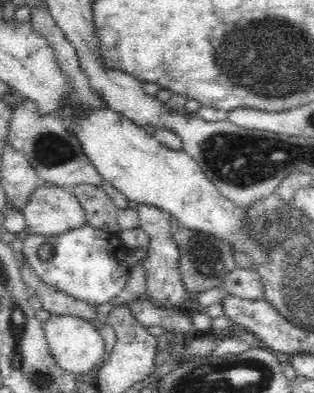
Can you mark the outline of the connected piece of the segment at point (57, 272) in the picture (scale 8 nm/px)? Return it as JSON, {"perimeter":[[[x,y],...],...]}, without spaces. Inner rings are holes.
{"perimeter":[[[86,226],[53,237],[31,235],[23,241],[22,252],[43,283],[77,301],[99,306],[116,299],[128,284],[128,249],[117,234]],[[44,243],[50,243],[55,247],[54,256],[47,262],[43,262],[36,254],[37,249]]]}

